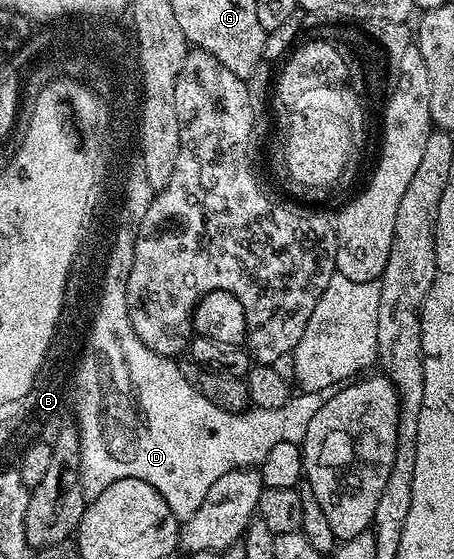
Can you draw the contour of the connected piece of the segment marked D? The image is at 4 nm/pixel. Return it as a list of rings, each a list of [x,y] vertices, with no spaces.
[[[118,285],[106,289],[105,300],[108,305],[101,312],[101,315],[97,316],[96,331],[93,331],[90,350],[87,359],[84,359],[83,370],[80,371],[77,381],[79,386],[79,408],[82,412],[81,420],[84,422],[84,436],[80,442],[80,465],[78,468],[80,484],[84,490],[85,500],[91,501],[97,493],[106,489],[106,485],[110,485],[119,479],[146,481],[146,485],[154,485],[154,489],[158,489],[158,493],[162,493],[162,501],[166,501],[166,505],[170,505],[170,513],[174,513],[176,519],[183,521],[192,516],[194,509],[198,509],[198,505],[202,505],[210,485],[214,485],[214,481],[218,481],[218,477],[222,477],[222,473],[230,473],[237,469],[255,468],[266,457],[266,453],[270,453],[270,449],[274,449],[274,445],[278,445],[282,441],[303,444],[306,429],[310,425],[310,417],[314,417],[314,413],[318,413],[318,409],[324,404],[325,396],[319,391],[306,391],[297,394],[297,399],[296,396],[289,398],[286,405],[269,411],[248,409],[243,413],[227,412],[226,409],[220,409],[218,406],[212,405],[194,386],[194,383],[187,378],[185,372],[172,364],[175,362],[171,358],[162,356],[154,349],[147,347],[142,341],[142,337],[138,337],[138,333],[134,333],[134,325],[130,321],[130,313],[128,312],[128,298],[121,295],[123,289],[124,287]]]

